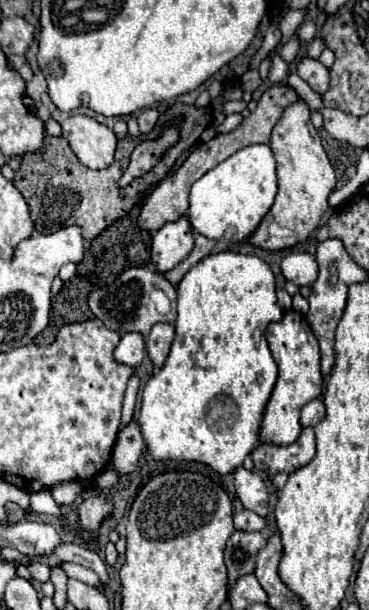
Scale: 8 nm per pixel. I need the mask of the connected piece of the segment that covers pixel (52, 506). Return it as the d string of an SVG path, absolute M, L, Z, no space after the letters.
M47 489L43 491L35 491L31 493L31 511L37 511L37 513L51 513L51 515L61 515L59 511L59 505L53 501L51 493Z

